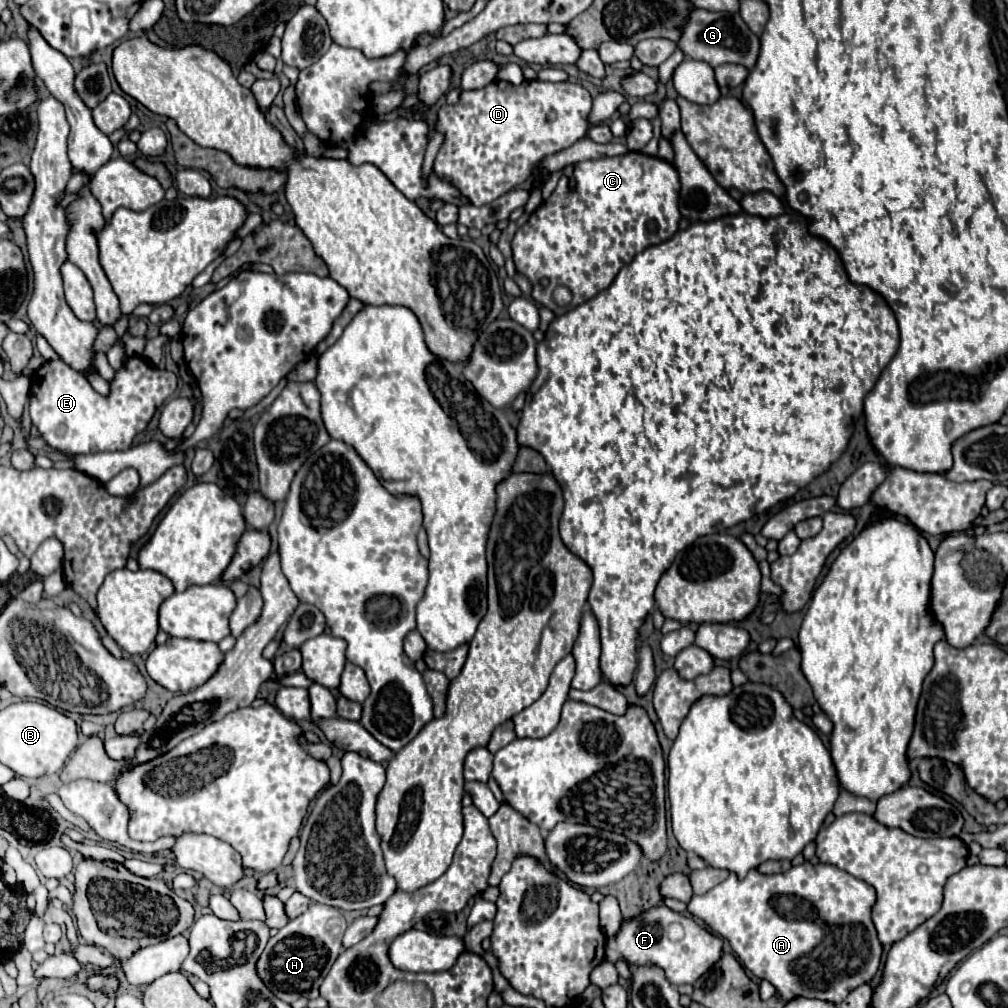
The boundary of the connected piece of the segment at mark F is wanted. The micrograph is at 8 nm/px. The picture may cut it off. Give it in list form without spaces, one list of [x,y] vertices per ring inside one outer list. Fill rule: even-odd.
[[[663,904],[657,908],[651,908],[649,912],[643,912],[641,916],[633,918],[631,922],[625,922],[621,926],[621,930],[607,940],[607,946],[605,946],[605,958],[609,962],[615,962],[621,958],[621,960],[627,960],[637,966],[647,964],[647,962],[657,964],[665,970],[665,976],[673,986],[693,984],[713,964],[717,964],[721,954],[723,954],[721,938],[717,938],[711,932],[707,932],[705,928],[697,926],[697,922],[693,918],[677,914]],[[673,926],[681,928],[681,938],[675,938],[675,940],[671,938],[669,930],[673,930]]]

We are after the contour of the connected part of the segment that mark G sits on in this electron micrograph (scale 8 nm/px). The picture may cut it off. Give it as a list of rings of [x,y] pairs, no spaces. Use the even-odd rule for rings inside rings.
[[[693,8],[689,12],[687,22],[681,26],[681,38],[677,48],[683,50],[685,56],[693,60],[703,60],[709,66],[721,66],[727,62],[741,64],[745,68],[753,68],[759,56],[759,38],[749,30],[739,12],[709,12],[701,8]]]

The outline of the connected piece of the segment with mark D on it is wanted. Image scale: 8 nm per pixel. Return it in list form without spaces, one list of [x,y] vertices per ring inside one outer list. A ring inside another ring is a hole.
[[[495,80],[479,90],[461,90],[459,102],[453,106],[441,106],[435,120],[435,130],[445,136],[439,154],[433,164],[437,178],[453,184],[461,196],[465,196],[473,206],[485,206],[513,190],[517,184],[525,184],[543,158],[561,152],[587,136],[587,116],[591,112],[589,92],[573,82],[545,82],[531,80],[515,86],[505,80]]]

